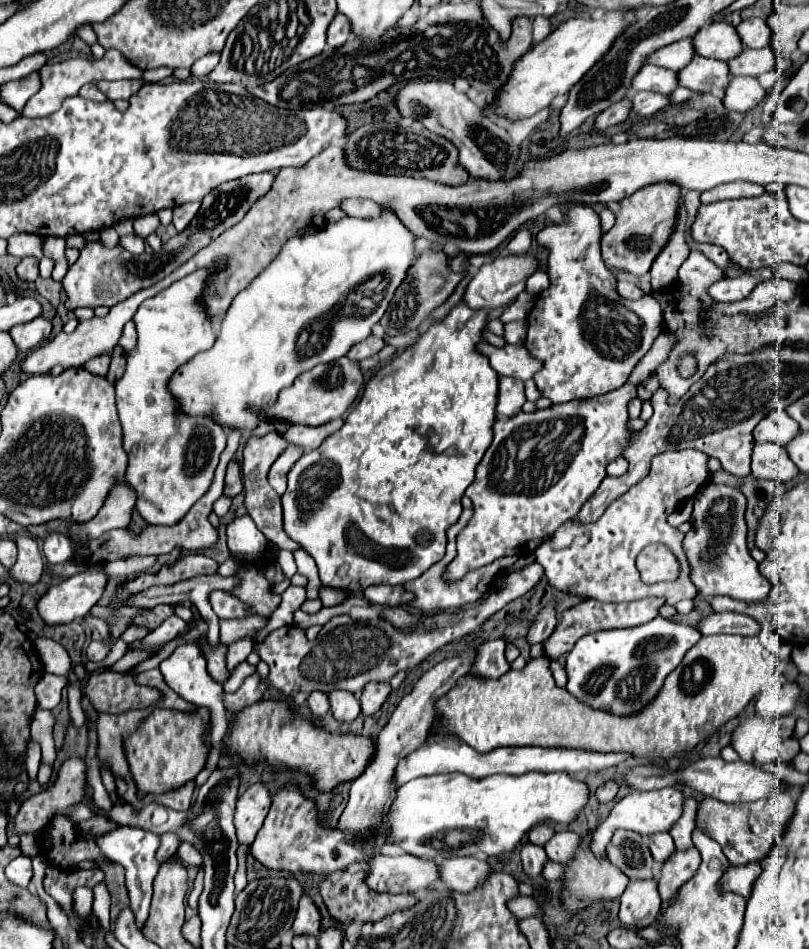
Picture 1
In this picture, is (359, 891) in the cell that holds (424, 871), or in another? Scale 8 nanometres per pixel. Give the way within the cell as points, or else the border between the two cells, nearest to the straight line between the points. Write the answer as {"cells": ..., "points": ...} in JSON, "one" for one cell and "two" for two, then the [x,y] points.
{"cells":"two","points":[[366,878],[365,882],[368,883],[369,888],[376,890],[377,892],[389,893],[394,895],[412,894],[419,896]]}

